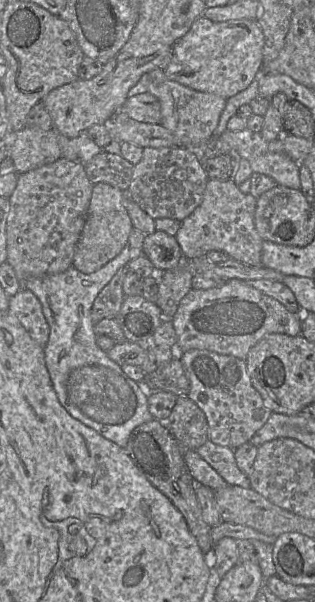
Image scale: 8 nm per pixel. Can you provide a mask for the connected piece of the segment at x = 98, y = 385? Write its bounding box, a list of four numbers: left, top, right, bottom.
[24,244,153,448]

